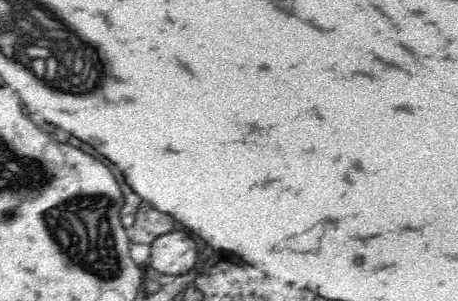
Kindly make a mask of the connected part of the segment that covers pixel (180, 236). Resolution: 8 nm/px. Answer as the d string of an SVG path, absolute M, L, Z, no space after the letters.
M174 230L174 233L157 237L150 248L150 265L160 274L184 275L198 263L198 245L180 231Z

